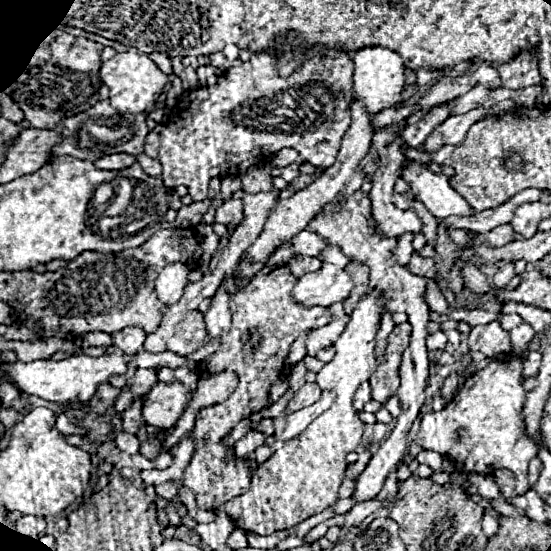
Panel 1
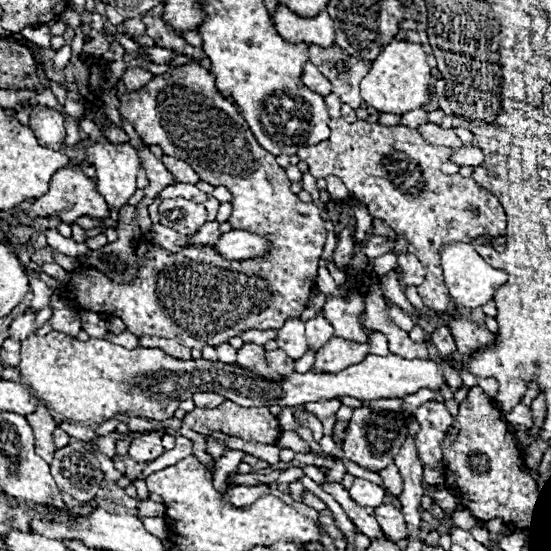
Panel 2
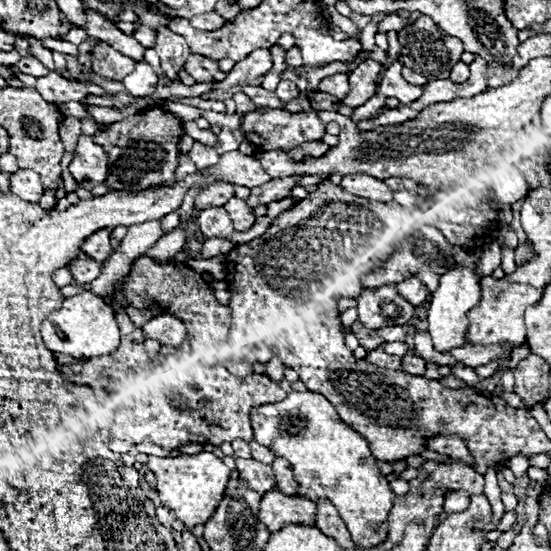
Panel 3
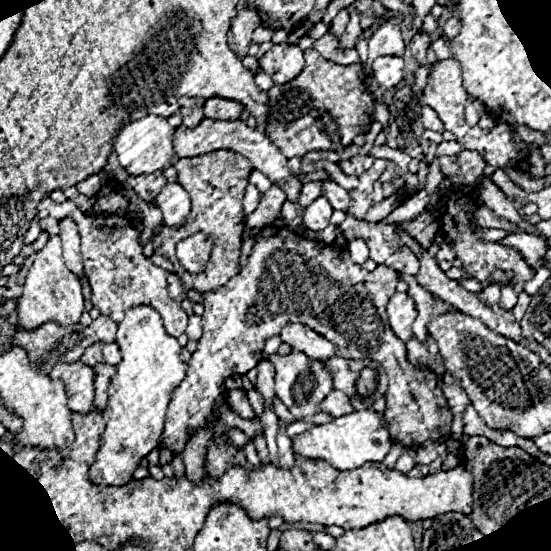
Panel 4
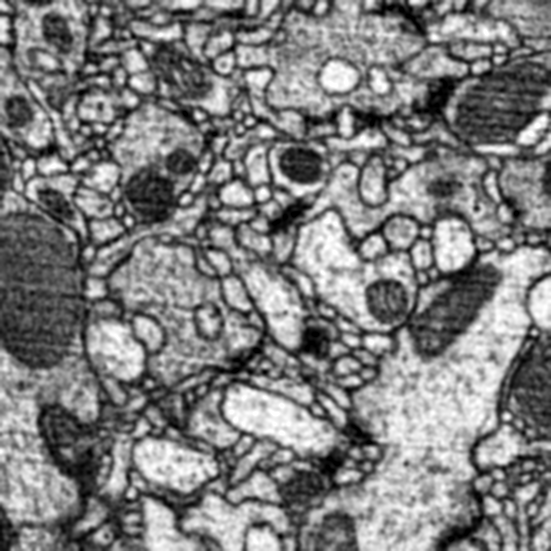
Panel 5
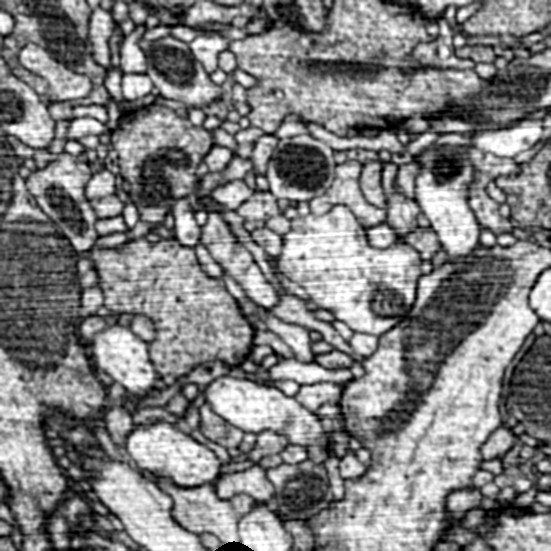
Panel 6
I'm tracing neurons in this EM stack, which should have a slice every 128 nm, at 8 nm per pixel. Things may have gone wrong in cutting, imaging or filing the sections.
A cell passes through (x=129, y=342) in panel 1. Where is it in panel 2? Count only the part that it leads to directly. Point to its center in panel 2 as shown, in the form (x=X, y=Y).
(x=184, y=173)

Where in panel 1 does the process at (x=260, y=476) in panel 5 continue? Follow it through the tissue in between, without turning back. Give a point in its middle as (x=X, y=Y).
(x=27, y=151)

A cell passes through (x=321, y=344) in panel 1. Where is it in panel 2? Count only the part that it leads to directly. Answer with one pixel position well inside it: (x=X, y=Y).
(x=250, y=356)

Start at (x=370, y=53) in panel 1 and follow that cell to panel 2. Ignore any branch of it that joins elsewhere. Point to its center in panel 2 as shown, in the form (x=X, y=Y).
(x=471, y=282)

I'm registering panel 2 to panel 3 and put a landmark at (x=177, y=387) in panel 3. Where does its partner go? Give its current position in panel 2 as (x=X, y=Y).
(x=397, y=180)

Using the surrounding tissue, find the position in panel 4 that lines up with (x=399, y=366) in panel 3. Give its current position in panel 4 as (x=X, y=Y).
(x=250, y=424)

